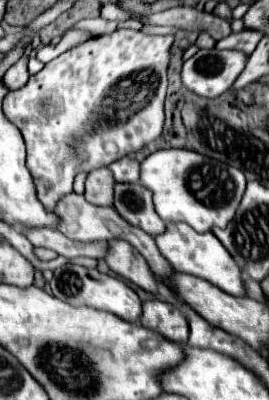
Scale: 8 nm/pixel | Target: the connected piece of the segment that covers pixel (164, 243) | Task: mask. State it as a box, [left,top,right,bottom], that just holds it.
[155,224,245,296]

